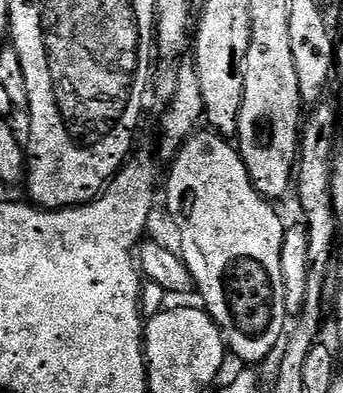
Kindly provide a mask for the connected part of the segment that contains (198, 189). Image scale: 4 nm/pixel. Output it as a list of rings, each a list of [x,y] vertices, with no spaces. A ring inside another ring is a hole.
[[[204,129],[199,133],[193,134],[192,138],[187,140],[175,152],[174,158],[176,160],[173,161],[172,172],[168,175],[168,211],[172,214],[173,221],[180,226],[178,254],[190,269],[190,273],[196,281],[196,291],[204,299],[202,303],[205,310],[212,320],[219,325],[220,330],[224,332],[225,346],[231,354],[233,352],[238,358],[248,362],[245,364],[256,365],[252,363],[266,358],[275,346],[277,348],[281,344],[288,327],[288,314],[285,309],[285,289],[282,285],[282,241],[284,240],[286,223],[280,220],[279,213],[272,208],[275,206],[256,191],[256,186],[252,184],[252,178],[248,176],[244,158],[240,156],[239,150],[233,144],[231,147],[228,143],[231,142],[226,141],[225,136]]]

